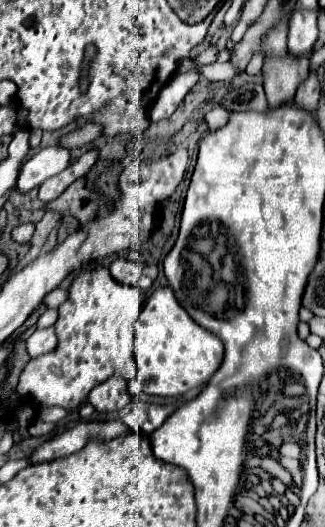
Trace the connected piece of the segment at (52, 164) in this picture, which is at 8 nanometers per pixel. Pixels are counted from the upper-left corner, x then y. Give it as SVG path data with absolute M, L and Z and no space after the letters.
M46 147L40 149L30 161L26 161L18 176L16 187L21 193L28 193L40 187L52 175L58 175L68 167L70 151L62 147Z

